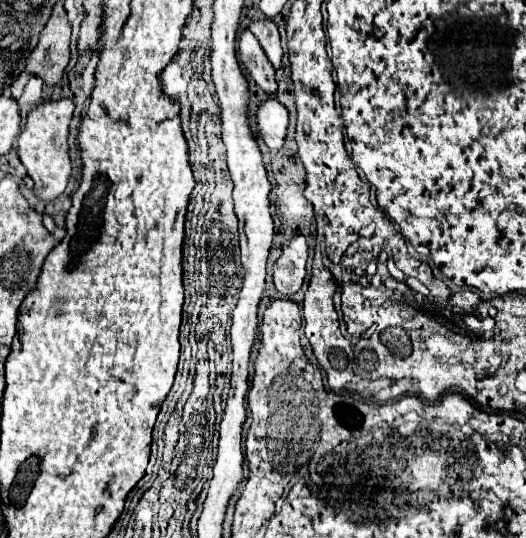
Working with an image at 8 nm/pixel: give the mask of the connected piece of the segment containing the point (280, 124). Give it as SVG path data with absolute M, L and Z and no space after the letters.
M265 100L257 106L259 136L269 148L281 148L287 130L287 108L279 100Z

